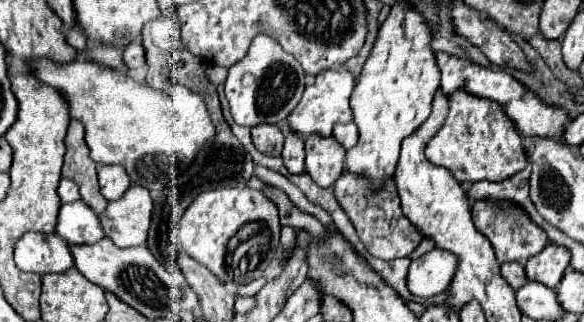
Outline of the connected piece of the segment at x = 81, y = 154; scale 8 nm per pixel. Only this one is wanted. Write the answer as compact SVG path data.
M71 121L65 137L65 147L67 153L65 153L61 177L73 179L79 185L81 199L99 215L107 207L107 201L99 193L95 165L89 159L87 143L83 141L83 125L79 121Z

